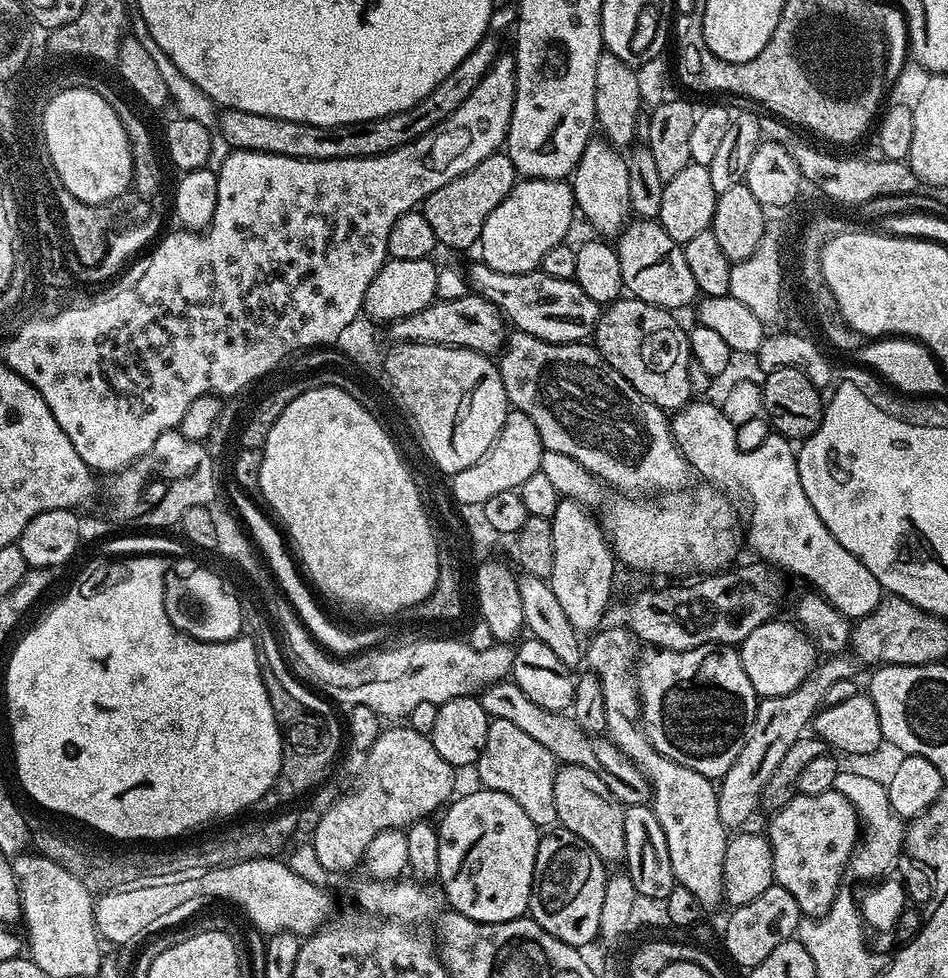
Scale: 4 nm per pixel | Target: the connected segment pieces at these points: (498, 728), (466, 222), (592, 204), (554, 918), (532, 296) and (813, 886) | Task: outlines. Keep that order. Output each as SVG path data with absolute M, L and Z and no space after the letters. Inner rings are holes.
M493 719L488 725L486 746L475 762L474 771L480 775L484 783L481 785L487 791L501 792L514 798L514 802L526 810L526 818L530 818L530 822L538 826L552 826L557 823L554 804L557 767L558 760L540 742L534 741L511 722Z
M503 151L494 153L490 158L478 162L474 170L446 182L434 194L425 198L422 211L426 222L434 229L437 241L448 248L468 248L479 241L482 226L486 226L486 218L510 194L516 184L518 173L514 162Z
M594 138L590 140L586 146L586 150L583 151L582 158L576 164L576 169L573 172L571 179L572 192L575 194L575 202L577 211L581 214L581 217L584 216L591 224L591 226L597 231L595 232L597 235L600 235L604 238L614 238L617 237L620 232L622 232L626 226L626 223L629 221L631 217L631 202L630 202L630 192L629 192L629 168L627 159L622 155L620 156L617 152L619 152L613 145L609 144L607 141L604 141L600 138Z
M563 830L545 831L534 862L532 897L528 900L531 919L565 946L576 950L596 940L600 935L599 919L606 881L604 868L605 861L589 844L582 842L582 838Z
M476 262L470 271L470 284L479 295L485 296L495 308L500 309L513 329L544 340L547 344L587 341L595 333L596 324L600 321L601 305L587 296L575 279L550 278L550 274L543 270L502 274L482 262Z
M836 791L813 796L796 794L771 816L766 835L772 844L775 883L794 894L794 902L805 917L825 916L842 890L845 869L858 843L855 806Z

